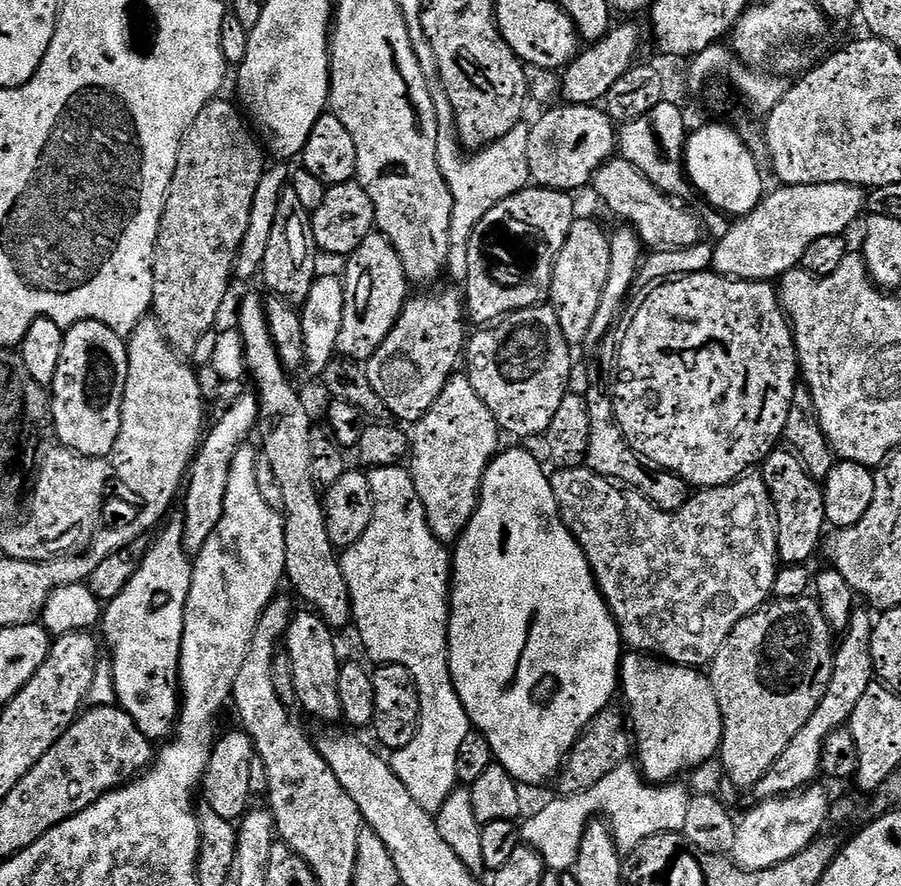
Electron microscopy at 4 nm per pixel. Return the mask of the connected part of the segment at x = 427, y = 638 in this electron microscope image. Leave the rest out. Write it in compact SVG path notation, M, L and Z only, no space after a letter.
M397 466L395 468L374 468L367 473L369 485L372 487L373 498L373 517L370 519L370 524L366 526L365 533L349 548L343 549L340 556L340 565L344 571L344 577L348 583L348 593L352 599L352 620L354 628L360 631L360 640L364 643L364 648L368 651L368 656L372 660L376 660L377 665L381 664L397 664L406 670L410 670L410 674L416 683L416 689L420 695L420 724L416 728L414 738L410 738L410 742L406 742L406 746L395 749L391 753L390 763L394 774L402 780L402 785L410 792L410 795L422 810L437 814L442 810L443 803L450 798L453 791L458 787L456 775L460 772L460 751L464 748L464 743L468 740L468 732L473 731L472 722L466 714L466 706L462 706L462 698L458 698L458 690L452 681L450 674L450 666L448 665L448 609L450 607L450 585L452 583L452 561L450 552L445 545L441 544L436 539L436 535L430 530L428 519L424 513L422 502L418 498L418 490L412 481L412 473L407 467Z

